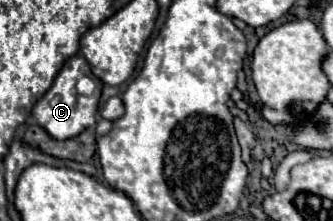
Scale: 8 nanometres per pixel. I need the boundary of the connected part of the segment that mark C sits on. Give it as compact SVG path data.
M73 55L69 57L61 71L57 73L53 85L49 87L49 91L37 101L37 105L33 107L33 117L39 121L39 125L53 135L53 139L69 139L73 135L79 135L81 131L85 131L87 127L95 125L95 115L97 115L97 107L99 107L99 95L101 95L101 87L97 87L97 91L91 97L83 97L77 93L75 83L79 77L91 77L95 79L95 75L91 73L91 67L87 63L87 59L83 55Z

